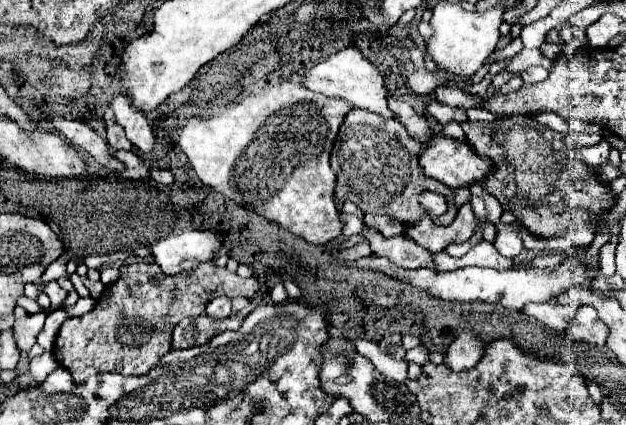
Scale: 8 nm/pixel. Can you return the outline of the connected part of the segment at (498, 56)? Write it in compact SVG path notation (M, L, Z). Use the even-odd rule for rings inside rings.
M520 37L513 39L506 47L495 51L495 58L493 62L499 62L508 57L513 57L517 52L523 48Z

